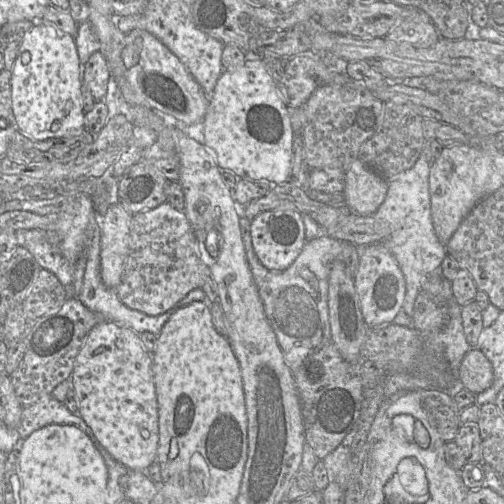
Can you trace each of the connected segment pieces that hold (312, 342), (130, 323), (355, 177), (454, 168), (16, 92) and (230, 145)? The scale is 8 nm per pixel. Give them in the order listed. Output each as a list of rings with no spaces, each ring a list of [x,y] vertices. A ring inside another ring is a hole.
[[[245,216],[239,219],[246,259],[285,364],[295,371],[308,355],[332,343],[328,309],[330,265],[335,260],[341,260],[343,248],[351,243],[327,235],[318,236],[305,242],[301,253],[287,269],[270,271],[261,264],[254,251],[251,220]]]
[[[96,214],[93,218],[93,229],[91,228],[91,236],[88,240],[88,246],[86,248],[86,267],[83,279],[82,289],[78,295],[78,299],[91,311],[102,315],[105,321],[113,321],[124,325],[137,334],[142,332],[151,332],[158,336],[163,326],[168,321],[170,316],[178,309],[194,302],[200,301],[207,304],[210,308],[211,302],[208,301],[205,293],[200,289],[196,288],[190,291],[184,298],[182,298],[172,309],[168,312],[162,313],[157,316],[149,316],[137,310],[133,310],[122,303],[117,295],[116,289],[107,287],[101,278],[101,257],[100,257],[100,239],[101,229],[96,223]]]
[[[359,159],[354,160],[345,173],[345,205],[357,215],[374,215],[387,189],[387,180]]]
[[[453,146],[444,148],[429,173],[430,208],[433,228],[445,245],[471,209],[486,195],[503,186],[503,179],[491,158],[479,148]]]
[[[43,22],[35,24],[26,32],[18,51],[28,51],[31,55],[27,64],[22,63],[22,53],[16,55],[11,71],[11,111],[18,131],[37,141],[80,134],[85,129],[85,112],[82,105],[80,60],[74,37],[50,22]],[[68,100],[72,101],[72,108],[68,114],[65,114],[64,107]]]
[[[247,60],[235,70],[224,70],[219,77],[203,118],[206,149],[212,148],[219,167],[231,170],[240,178],[252,181],[268,180],[284,184],[290,177],[295,134],[290,119],[290,108],[284,103],[276,81],[268,73],[263,61]]]

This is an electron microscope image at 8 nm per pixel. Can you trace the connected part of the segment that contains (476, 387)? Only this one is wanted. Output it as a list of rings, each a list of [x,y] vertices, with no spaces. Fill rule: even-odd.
[[[470,347],[461,361],[459,379],[461,385],[475,395],[487,390],[492,385],[493,367],[481,350]]]

